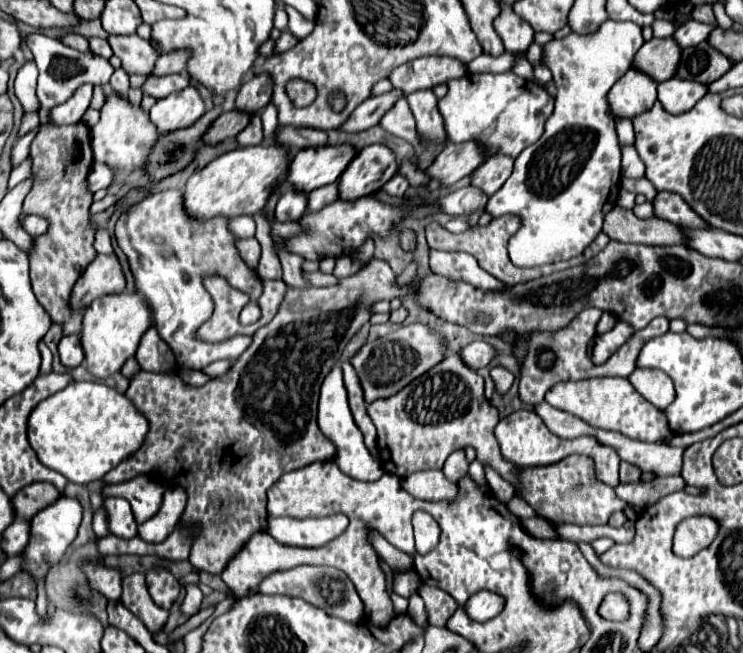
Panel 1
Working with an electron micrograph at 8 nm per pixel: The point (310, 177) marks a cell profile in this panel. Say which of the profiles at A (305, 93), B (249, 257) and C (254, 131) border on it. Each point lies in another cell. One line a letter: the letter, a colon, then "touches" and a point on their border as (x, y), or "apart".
A: apart
B: apart
C: apart

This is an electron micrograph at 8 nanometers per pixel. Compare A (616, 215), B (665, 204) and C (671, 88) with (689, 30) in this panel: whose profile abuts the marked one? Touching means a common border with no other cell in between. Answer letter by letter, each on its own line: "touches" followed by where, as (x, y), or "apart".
A: apart
B: apart
C: apart

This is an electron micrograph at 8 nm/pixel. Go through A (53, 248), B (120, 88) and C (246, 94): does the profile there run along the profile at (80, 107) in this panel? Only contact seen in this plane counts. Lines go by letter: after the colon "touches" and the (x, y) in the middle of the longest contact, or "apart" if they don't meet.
A: touches (67, 124)
B: apart
C: apart

